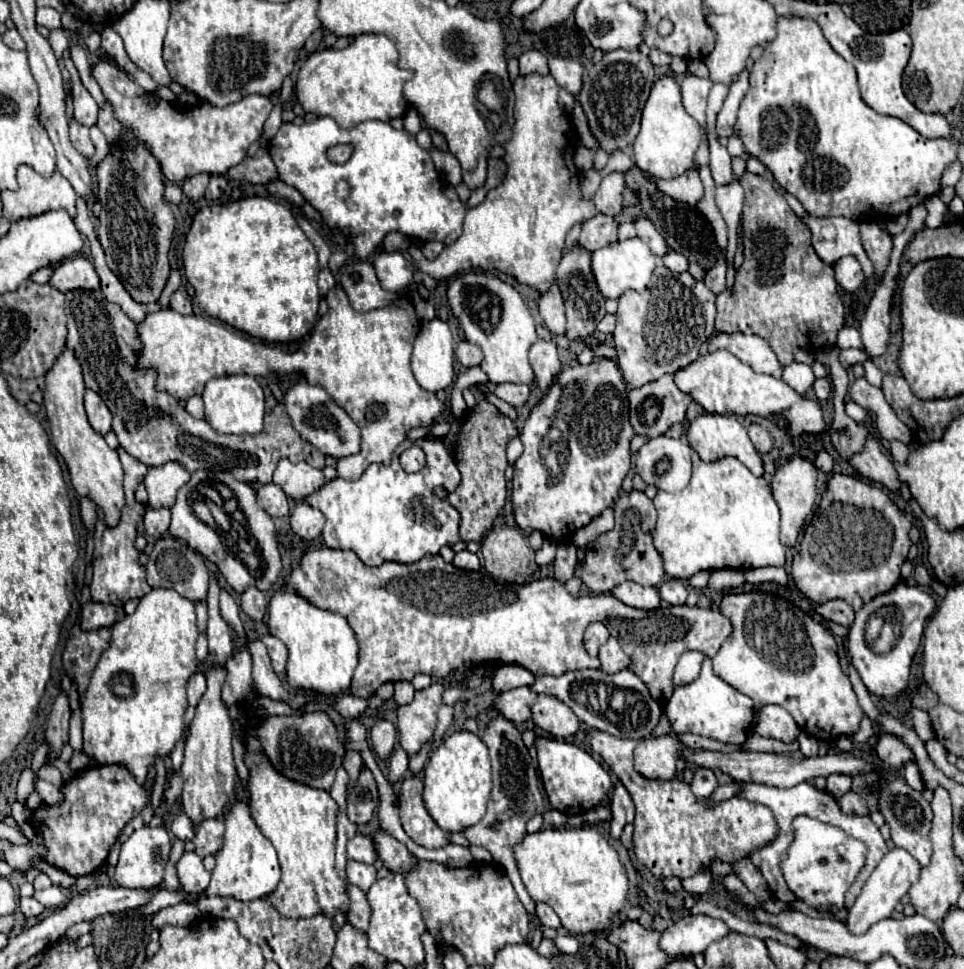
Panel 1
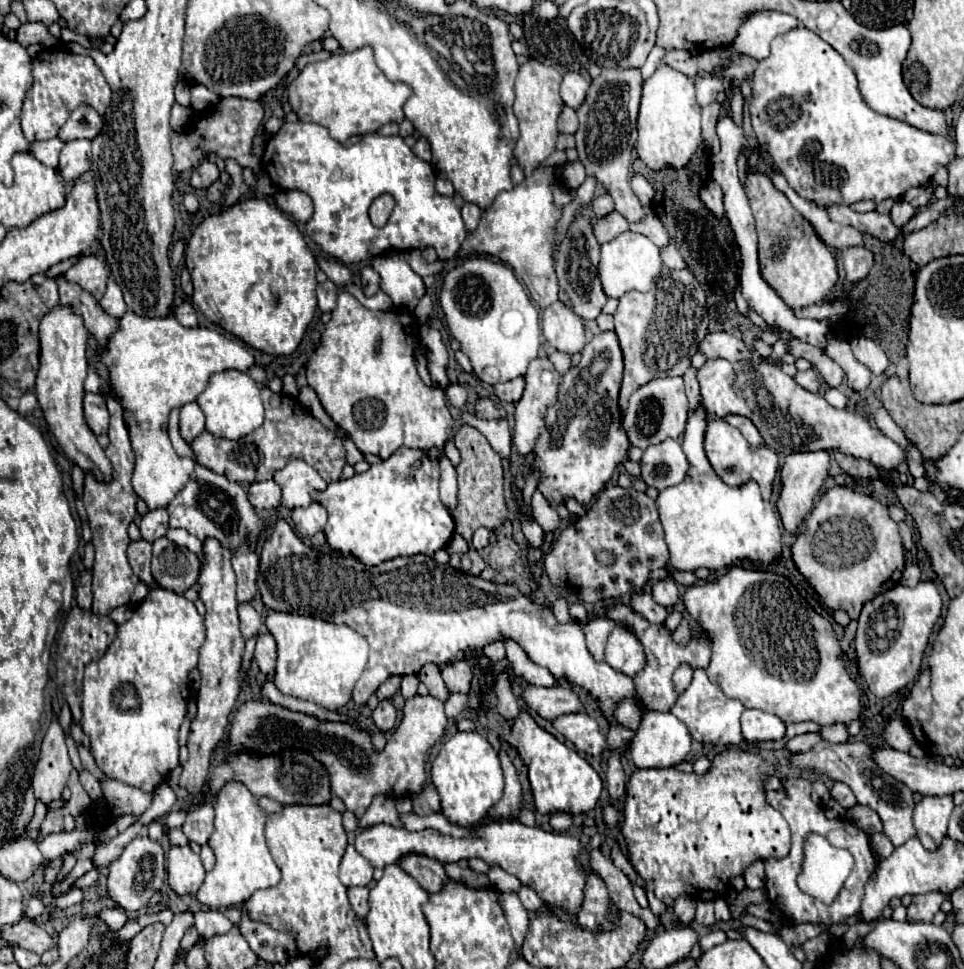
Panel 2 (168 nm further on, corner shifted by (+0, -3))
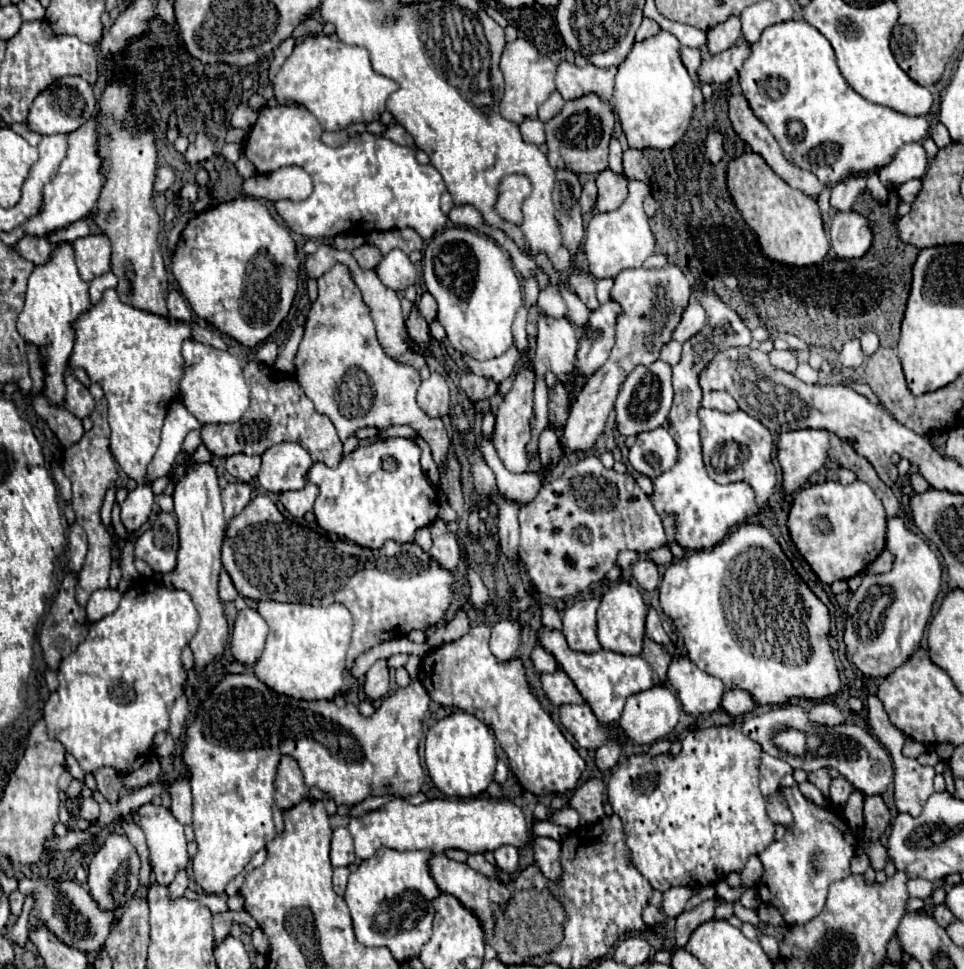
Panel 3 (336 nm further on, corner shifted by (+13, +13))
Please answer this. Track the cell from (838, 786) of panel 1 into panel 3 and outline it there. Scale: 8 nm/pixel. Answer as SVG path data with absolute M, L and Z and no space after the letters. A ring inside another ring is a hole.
M834 778L832 786L830 786L830 794L832 794L832 802L836 806L844 806L848 802L848 796L852 794L852 784L848 784L848 780L844 778Z

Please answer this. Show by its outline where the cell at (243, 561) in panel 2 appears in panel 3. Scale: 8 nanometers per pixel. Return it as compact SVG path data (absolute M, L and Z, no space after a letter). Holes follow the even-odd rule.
M228 482L228 486L222 490L222 504L224 504L224 516L226 520L232 520L236 514L244 510L244 506L250 502L252 488L246 482Z

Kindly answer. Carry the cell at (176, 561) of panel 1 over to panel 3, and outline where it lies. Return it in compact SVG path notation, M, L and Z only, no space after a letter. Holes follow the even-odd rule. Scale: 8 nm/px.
M160 512L154 526L136 540L136 558L144 560L154 572L172 572L176 566L178 530L174 514Z

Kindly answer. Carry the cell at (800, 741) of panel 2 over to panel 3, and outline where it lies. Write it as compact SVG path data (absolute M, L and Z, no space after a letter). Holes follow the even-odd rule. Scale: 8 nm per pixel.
M820 702L810 710L810 720L824 724L824 726L836 726L836 724L842 724L846 720L846 716L836 704Z

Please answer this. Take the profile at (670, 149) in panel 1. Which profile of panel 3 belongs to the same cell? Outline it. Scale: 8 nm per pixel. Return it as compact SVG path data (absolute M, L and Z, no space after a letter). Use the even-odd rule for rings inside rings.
M668 30L636 42L616 72L616 88L612 106L620 118L622 130L632 148L658 148L668 150L676 144L692 118L694 112L694 80L680 60L680 42Z

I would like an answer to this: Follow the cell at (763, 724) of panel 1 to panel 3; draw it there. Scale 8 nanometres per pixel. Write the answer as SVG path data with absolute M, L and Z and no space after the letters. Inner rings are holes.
M732 688L726 690L722 696L722 708L730 714L730 716L742 716L754 710L754 702L752 696L740 688Z

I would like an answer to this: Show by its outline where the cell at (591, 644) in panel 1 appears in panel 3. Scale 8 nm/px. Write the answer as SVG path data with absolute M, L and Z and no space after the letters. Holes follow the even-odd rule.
M588 598L588 600L578 600L570 608L564 610L562 620L564 628L562 634L574 652L598 652L602 650L598 638L596 638L596 608L600 600L598 598Z

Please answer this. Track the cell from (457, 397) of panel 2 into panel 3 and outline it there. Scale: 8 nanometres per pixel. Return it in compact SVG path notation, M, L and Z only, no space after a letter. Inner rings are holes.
M432 374L428 380L424 380L418 388L418 406L432 418L442 418L450 410L450 396L448 396L448 384L440 374Z

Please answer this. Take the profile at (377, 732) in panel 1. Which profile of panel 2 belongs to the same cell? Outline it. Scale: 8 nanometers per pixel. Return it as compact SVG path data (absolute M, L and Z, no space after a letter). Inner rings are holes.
M391 700L379 702L379 706L373 710L373 720L375 720L375 726L379 732L389 732L395 726L397 714L395 714Z

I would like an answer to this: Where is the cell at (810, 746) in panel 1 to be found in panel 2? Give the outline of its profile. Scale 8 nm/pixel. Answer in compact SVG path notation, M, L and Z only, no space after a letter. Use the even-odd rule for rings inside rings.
M819 742L805 754L793 754L793 764L797 768L811 768L817 770L831 780L845 782L859 804L867 804L871 810L875 810L883 822L883 834L893 842L893 846L905 844L909 838L917 836L917 828L913 828L913 792L901 784L899 780L891 778L889 774L881 772L881 768L869 758L869 752L873 746L865 742L843 742L843 744L831 744L831 742Z

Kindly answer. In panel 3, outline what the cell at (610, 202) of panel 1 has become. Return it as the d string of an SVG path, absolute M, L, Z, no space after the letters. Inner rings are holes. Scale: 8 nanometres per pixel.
M588 180L582 186L582 196L580 196L582 216L588 216L594 210L594 204L596 204L596 184L594 184L594 180Z

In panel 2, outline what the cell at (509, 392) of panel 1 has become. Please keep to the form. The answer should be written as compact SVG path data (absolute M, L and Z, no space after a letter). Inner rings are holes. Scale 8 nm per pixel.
M515 378L515 380L509 380L509 382L503 382L503 384L495 384L493 390L495 390L495 396L501 400L501 402L513 402L517 404L521 394L523 394L523 388L525 388L525 380L523 378Z

